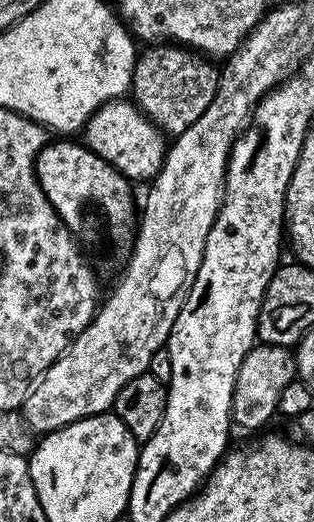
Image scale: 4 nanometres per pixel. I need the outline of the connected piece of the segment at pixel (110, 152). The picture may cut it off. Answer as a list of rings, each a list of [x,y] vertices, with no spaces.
[[[125,97],[104,103],[85,122],[83,142],[90,151],[119,167],[127,160],[140,161],[143,165],[153,161],[159,163],[167,149],[167,139],[162,131],[141,112],[136,103]]]

